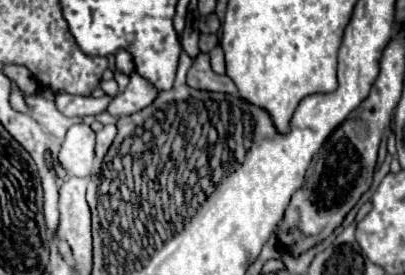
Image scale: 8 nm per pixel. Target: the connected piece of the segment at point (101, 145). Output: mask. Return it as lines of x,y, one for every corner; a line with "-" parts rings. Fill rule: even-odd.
109,124
109,126
105,126
103,130
97,132
97,146
95,146
95,152
97,152
97,158
99,158
99,160
103,160
105,152
109,150
109,146
111,146
111,142
113,142
113,138
115,138
115,134
117,134
117,130
115,130
113,124

